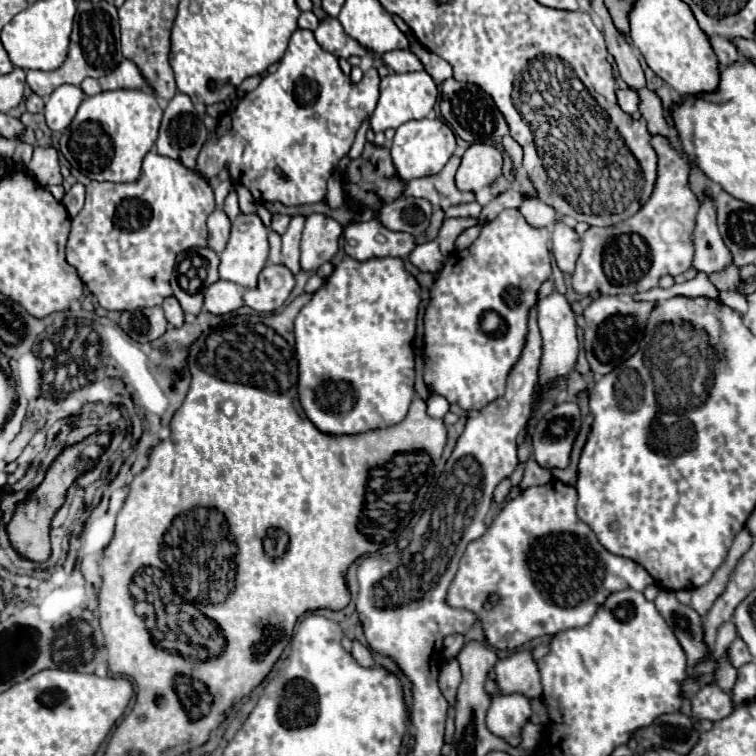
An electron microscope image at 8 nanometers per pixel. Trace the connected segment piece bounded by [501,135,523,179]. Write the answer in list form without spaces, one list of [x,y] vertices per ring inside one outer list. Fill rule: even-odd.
[[[505,135],[501,143],[503,143],[505,151],[511,155],[513,163],[515,163],[515,175],[517,175],[517,179],[521,179],[521,175],[519,175],[519,163],[521,163],[521,157],[523,157],[523,149],[521,149],[521,145],[519,145],[511,135]]]

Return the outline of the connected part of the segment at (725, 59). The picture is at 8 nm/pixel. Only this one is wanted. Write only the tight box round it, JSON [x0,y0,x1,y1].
[711,37,739,67]

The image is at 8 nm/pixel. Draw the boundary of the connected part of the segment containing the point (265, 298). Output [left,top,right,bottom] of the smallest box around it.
[243,265,295,313]

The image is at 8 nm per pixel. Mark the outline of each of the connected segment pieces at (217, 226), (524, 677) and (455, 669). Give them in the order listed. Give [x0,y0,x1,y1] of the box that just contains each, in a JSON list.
[[207,209,231,253],[495,649,541,699],[439,658,462,705]]

